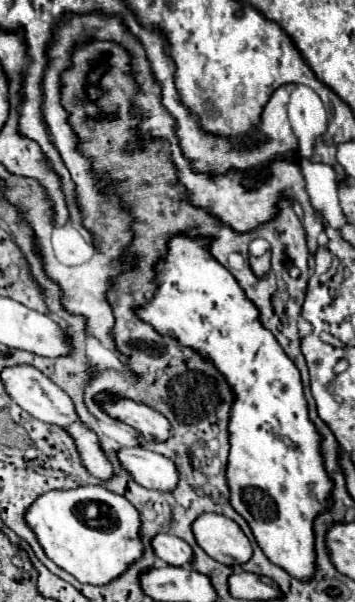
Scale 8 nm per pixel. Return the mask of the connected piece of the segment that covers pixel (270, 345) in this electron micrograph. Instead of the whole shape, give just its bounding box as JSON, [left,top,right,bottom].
[139,239,333,581]

